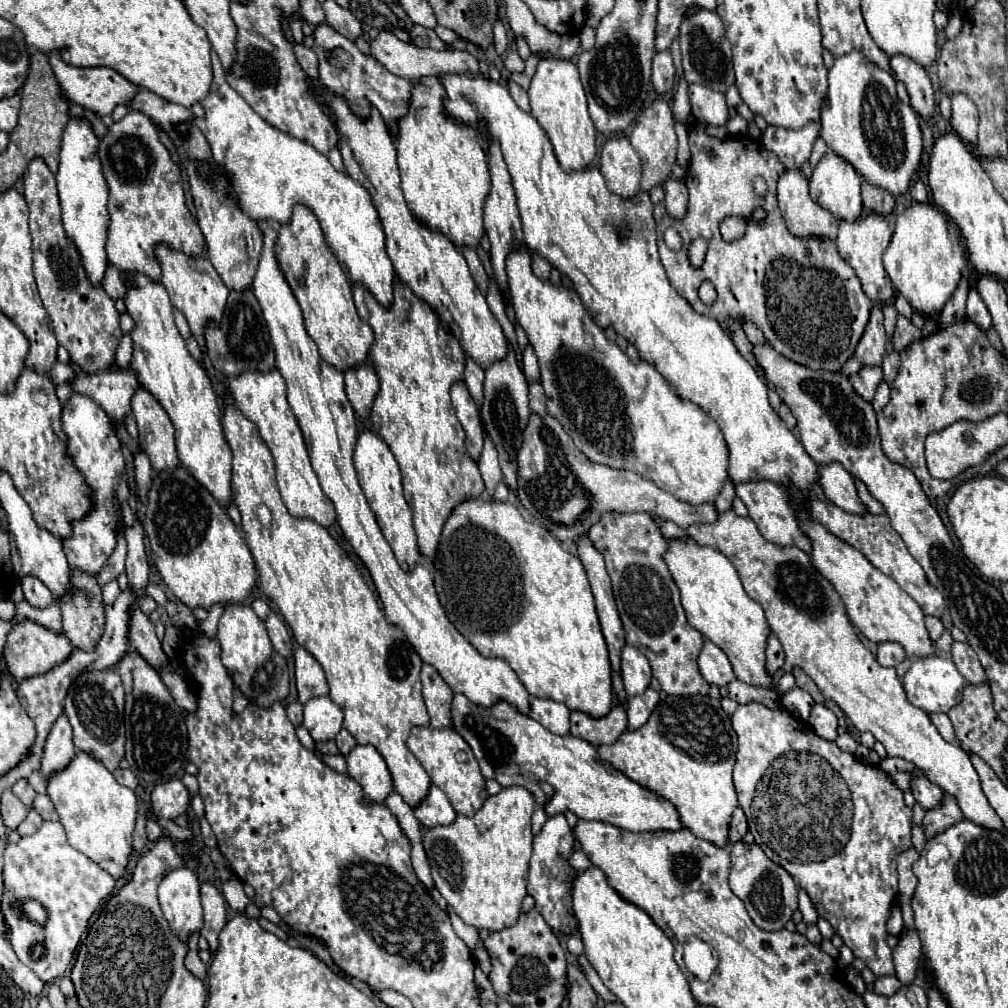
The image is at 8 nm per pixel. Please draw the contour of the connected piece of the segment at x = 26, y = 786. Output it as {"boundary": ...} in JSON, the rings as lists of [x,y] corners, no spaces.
{"boundary":[[[18,779],[14,785],[12,785],[12,793],[28,807],[32,809],[32,801],[36,797],[36,791],[30,787],[30,783],[26,779]]]}

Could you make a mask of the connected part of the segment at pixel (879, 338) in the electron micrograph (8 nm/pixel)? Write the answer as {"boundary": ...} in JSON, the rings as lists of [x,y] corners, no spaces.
{"boundary":[[[874,305],[870,311],[870,321],[866,325],[866,331],[856,347],[856,359],[862,365],[882,365],[884,353],[886,353],[888,337],[884,333],[882,325],[882,309],[880,305]]]}

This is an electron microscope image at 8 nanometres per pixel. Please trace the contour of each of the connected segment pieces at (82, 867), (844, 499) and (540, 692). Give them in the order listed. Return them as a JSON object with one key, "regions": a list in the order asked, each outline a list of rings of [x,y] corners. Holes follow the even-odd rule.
{"regions":[[[[44,821],[34,835],[22,837],[18,843],[8,843],[4,853],[2,913],[10,929],[8,939],[18,959],[44,983],[52,983],[54,979],[62,977],[74,959],[76,947],[90,923],[90,917],[100,903],[110,897],[112,889],[114,879],[86,855],[70,847],[66,841],[66,831],[60,823]],[[30,899],[42,903],[46,909],[48,919],[44,925],[30,921],[24,915],[22,903]]],[[[840,463],[820,465],[818,467],[818,477],[820,477],[818,483],[822,485],[824,495],[834,505],[838,505],[840,509],[844,509],[846,513],[854,513],[854,515],[866,513],[864,505],[858,501],[852,475]]],[[[478,497],[462,501],[450,513],[434,557],[434,585],[454,627],[484,657],[506,659],[532,697],[560,701],[592,717],[604,717],[612,709],[612,671],[584,567],[548,529],[524,519],[514,503]]]]}

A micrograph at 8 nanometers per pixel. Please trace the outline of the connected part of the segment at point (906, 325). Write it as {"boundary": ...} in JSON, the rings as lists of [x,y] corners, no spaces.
{"boundary":[[[898,315],[898,323],[896,323],[896,331],[894,331],[894,337],[892,337],[892,343],[894,343],[894,351],[902,351],[906,345],[910,345],[912,341],[920,339],[922,337],[922,331],[906,317]]]}

